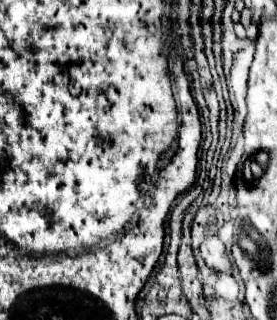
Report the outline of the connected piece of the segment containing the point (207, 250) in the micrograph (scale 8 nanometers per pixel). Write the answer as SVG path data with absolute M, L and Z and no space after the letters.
M216 235L208 237L206 241L202 241L200 251L202 251L202 257L204 257L204 261L206 261L206 265L208 265L210 269L214 269L214 271L218 271L218 273L228 273L228 275L232 273L232 263L230 263L230 259L226 257L224 243L222 243Z

